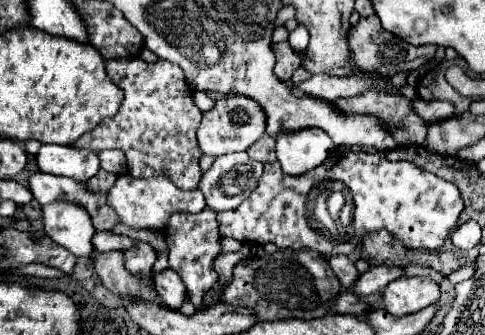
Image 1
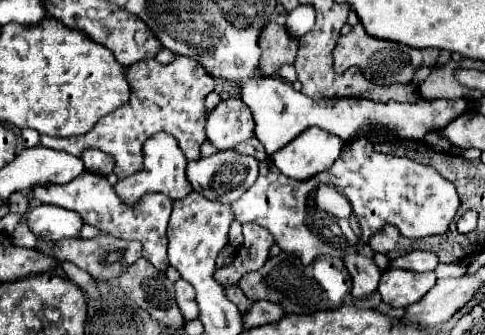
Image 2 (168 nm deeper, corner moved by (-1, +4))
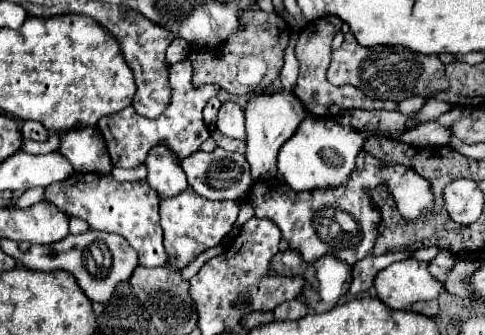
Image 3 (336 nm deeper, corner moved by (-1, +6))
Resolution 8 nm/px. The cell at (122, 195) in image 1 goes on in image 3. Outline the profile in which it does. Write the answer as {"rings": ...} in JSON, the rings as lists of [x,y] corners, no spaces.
{"rings":[[[157,144],[149,150],[145,166],[149,172],[147,182],[161,198],[177,196],[189,188],[177,154],[165,144]]]}

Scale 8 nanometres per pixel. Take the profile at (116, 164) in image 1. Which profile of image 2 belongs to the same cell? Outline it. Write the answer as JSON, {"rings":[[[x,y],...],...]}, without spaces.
{"rings":[[[85,150],[81,154],[81,162],[85,164],[85,170],[95,172],[95,174],[103,174],[103,176],[111,174],[113,166],[115,166],[115,160],[101,150]]]}

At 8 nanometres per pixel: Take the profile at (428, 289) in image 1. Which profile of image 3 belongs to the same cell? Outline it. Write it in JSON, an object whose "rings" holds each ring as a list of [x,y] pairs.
{"rings":[[[409,258],[383,268],[375,278],[375,290],[377,298],[389,308],[409,308],[415,302],[439,298],[443,286],[429,274],[427,262]]]}

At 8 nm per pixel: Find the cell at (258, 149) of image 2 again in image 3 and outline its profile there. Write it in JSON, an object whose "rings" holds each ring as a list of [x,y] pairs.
{"rings":[[[213,130],[213,132],[211,132],[211,136],[215,138],[215,142],[217,142],[217,146],[219,146],[219,148],[225,148],[225,150],[229,150],[229,152],[245,154],[245,150],[247,150],[245,140],[231,140],[231,138],[225,138],[219,130]]]}

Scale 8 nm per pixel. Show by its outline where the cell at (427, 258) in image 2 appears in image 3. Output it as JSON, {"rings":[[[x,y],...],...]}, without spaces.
{"rings":[[[441,250],[431,262],[429,262],[429,272],[433,276],[437,276],[441,282],[445,282],[445,276],[447,276],[447,270],[455,264],[455,256],[449,254],[447,250]]]}

